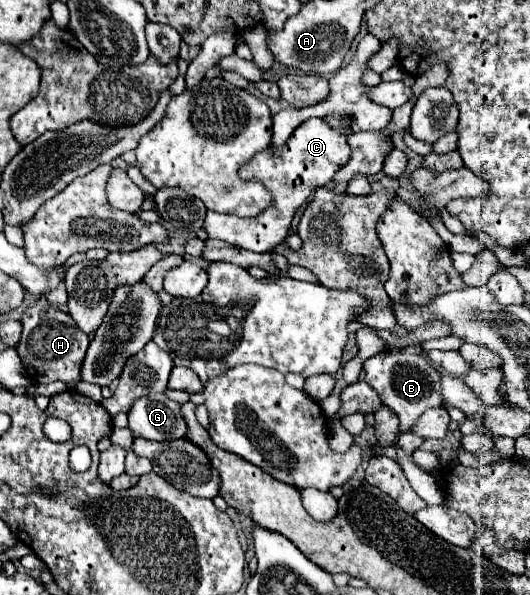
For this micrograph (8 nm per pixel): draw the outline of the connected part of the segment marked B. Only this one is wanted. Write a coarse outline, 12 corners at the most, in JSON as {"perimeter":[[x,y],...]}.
{"perimeter":[[381,351],[365,383],[413,431],[439,407],[443,375],[423,355]]}

